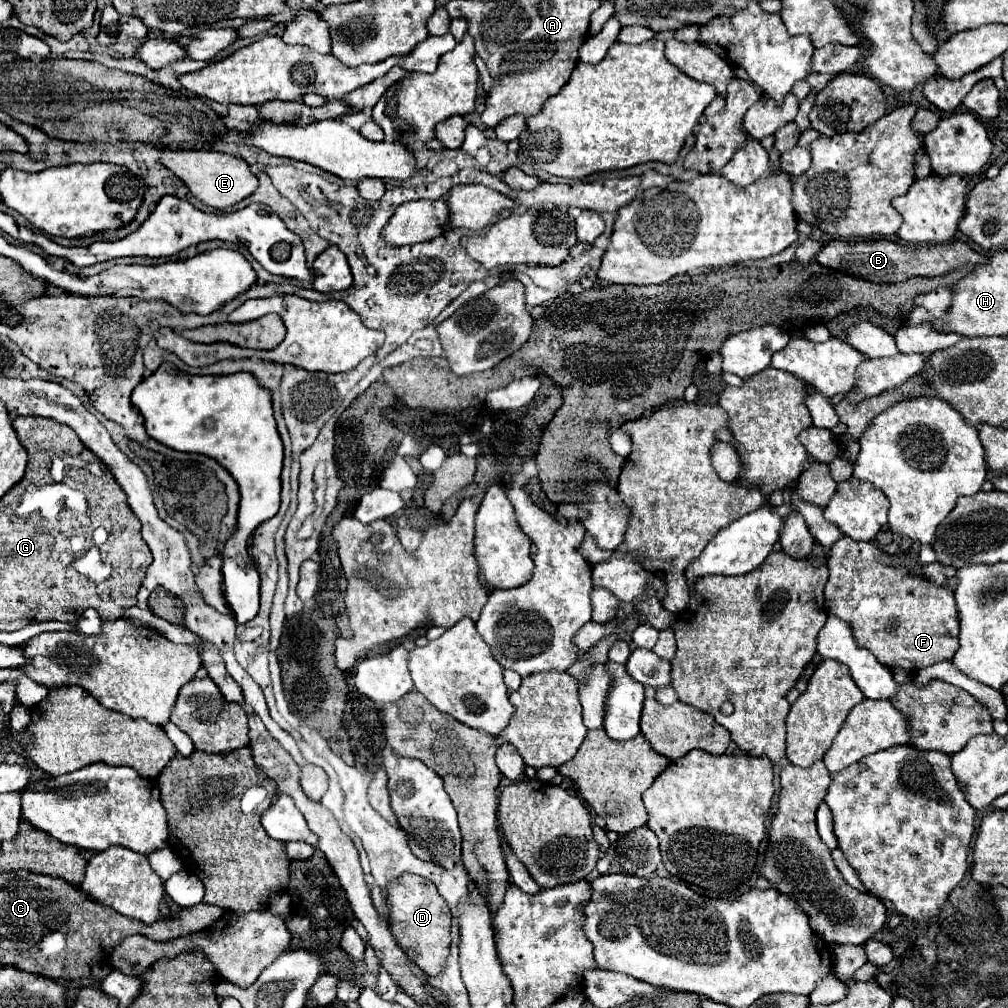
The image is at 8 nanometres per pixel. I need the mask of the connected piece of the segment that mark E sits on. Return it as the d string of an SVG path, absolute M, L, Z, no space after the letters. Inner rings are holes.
M163 147L159 153L159 161L167 169L171 169L199 201L203 201L205 205L215 207L215 209L231 207L231 205L239 203L241 199L249 197L257 189L257 177L253 177L249 165L243 163L241 157L235 157L229 153L219 153L219 151L211 151L211 149L201 149L201 151L177 149L177 151L173 151L173 149Z

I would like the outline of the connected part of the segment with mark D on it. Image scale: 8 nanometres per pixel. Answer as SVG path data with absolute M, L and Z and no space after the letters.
M403 873L387 883L387 907L389 907L389 927L399 947L407 953L407 957L417 963L425 973L437 975L449 953L449 927L451 927L451 911L447 903L437 893L435 885L415 873Z

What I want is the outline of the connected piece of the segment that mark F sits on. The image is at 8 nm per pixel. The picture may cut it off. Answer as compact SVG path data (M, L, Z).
M841 537L835 541L827 553L829 561L829 581L825 585L825 607L827 613L837 615L853 627L853 635L861 647L869 649L879 663L885 667L903 667L905 671L919 671L939 661L947 661L957 653L959 647L959 615L955 605L955 595L945 585L931 585L919 577L887 565L885 553L875 543L851 541L851 537Z

